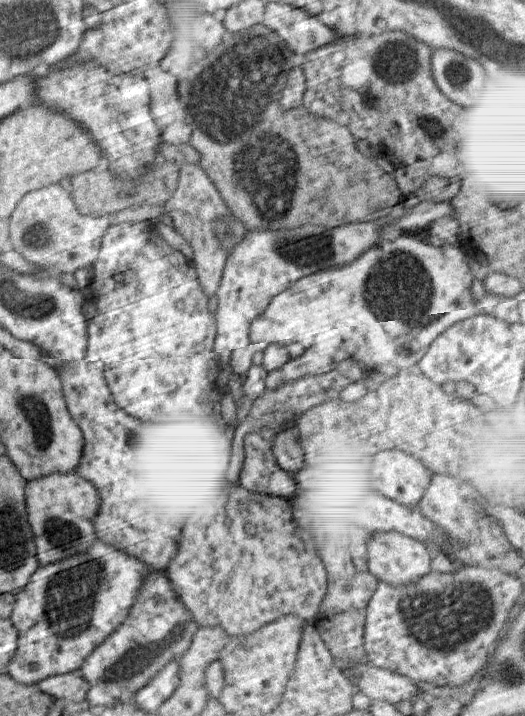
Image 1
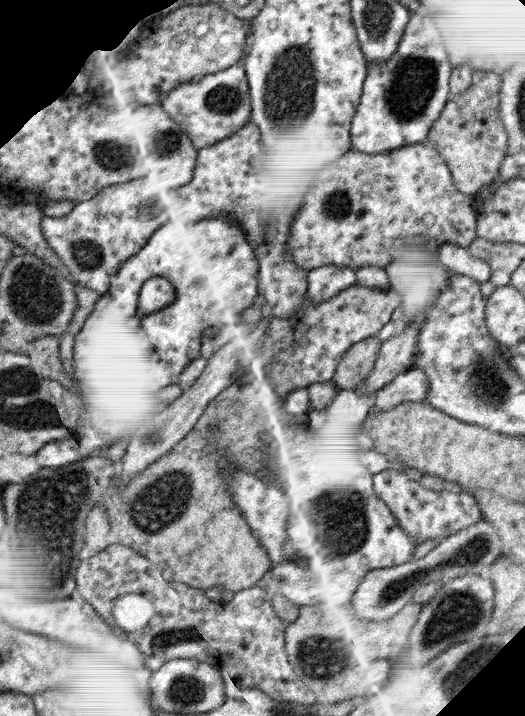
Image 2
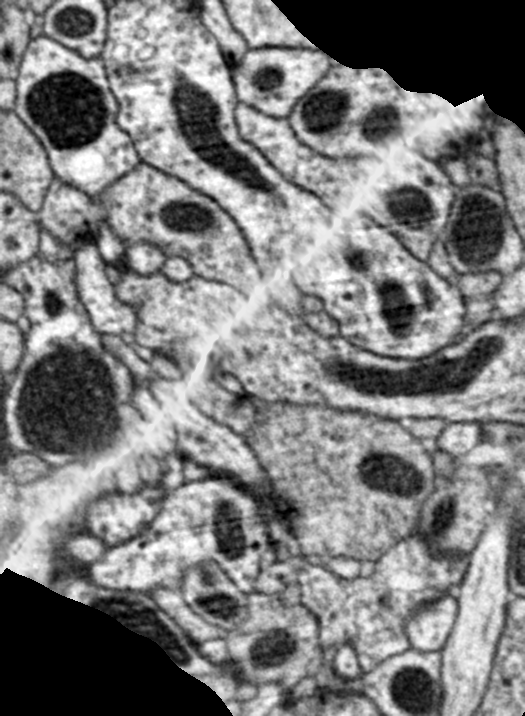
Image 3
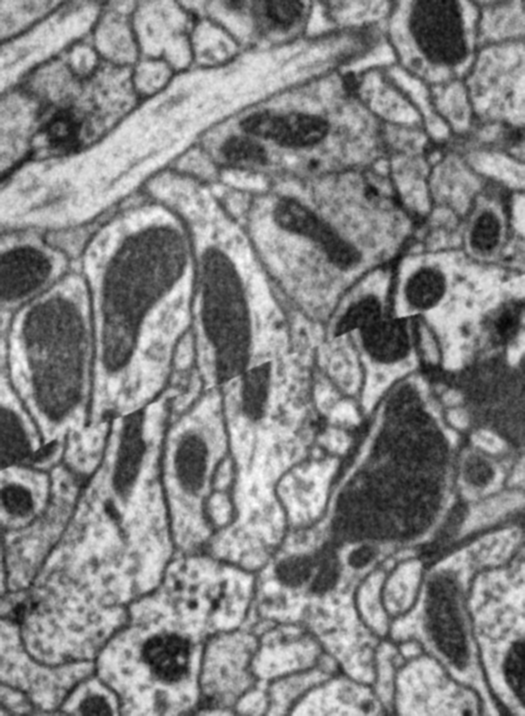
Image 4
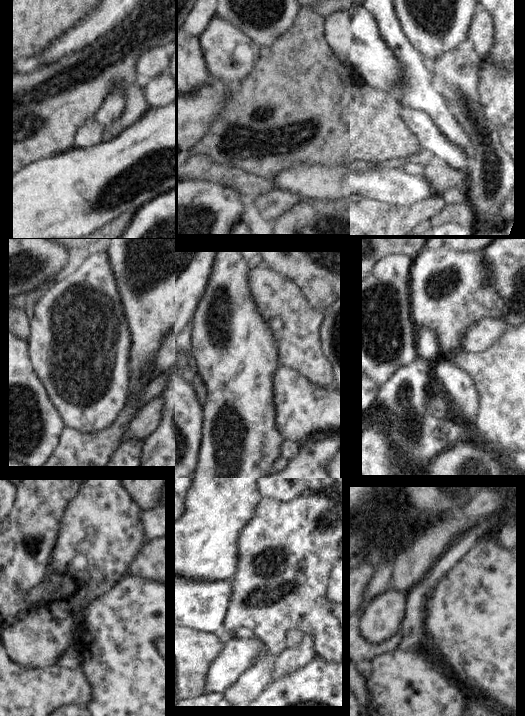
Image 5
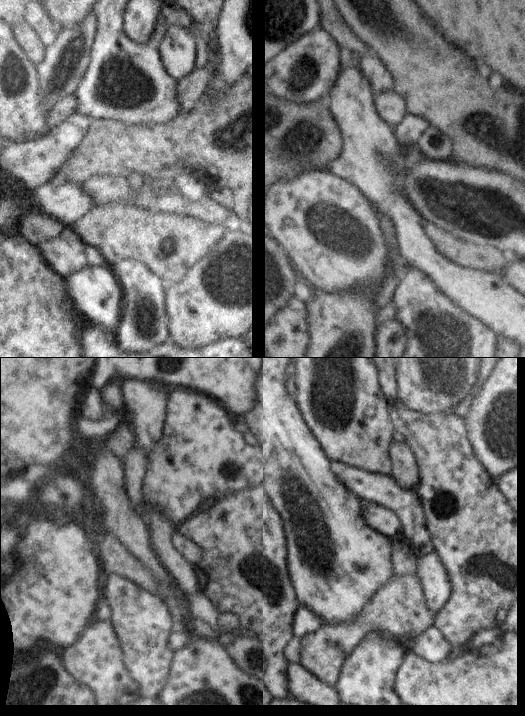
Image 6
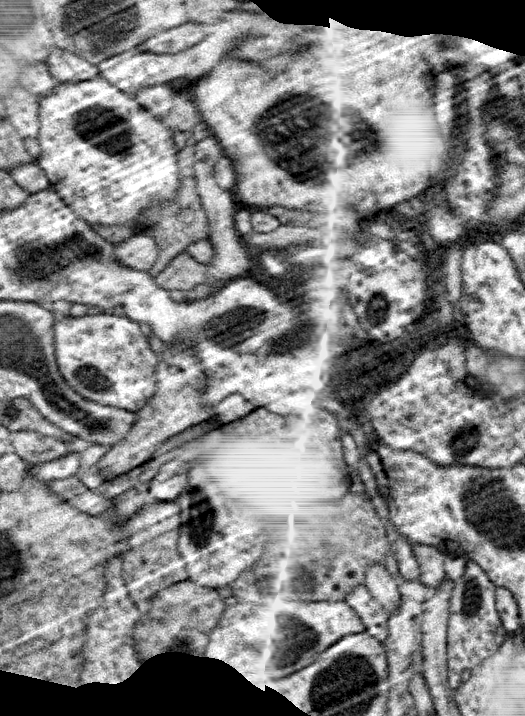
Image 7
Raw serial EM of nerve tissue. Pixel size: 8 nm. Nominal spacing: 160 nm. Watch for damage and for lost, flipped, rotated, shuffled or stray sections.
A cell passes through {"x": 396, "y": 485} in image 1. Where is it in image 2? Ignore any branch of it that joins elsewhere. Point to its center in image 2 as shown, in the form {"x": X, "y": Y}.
{"x": 411, "y": 384}

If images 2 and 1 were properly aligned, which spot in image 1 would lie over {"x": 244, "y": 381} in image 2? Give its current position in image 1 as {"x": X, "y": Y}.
{"x": 248, "y": 329}

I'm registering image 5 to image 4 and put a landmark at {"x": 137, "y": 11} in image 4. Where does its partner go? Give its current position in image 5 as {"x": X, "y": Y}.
{"x": 162, "y": 5}

